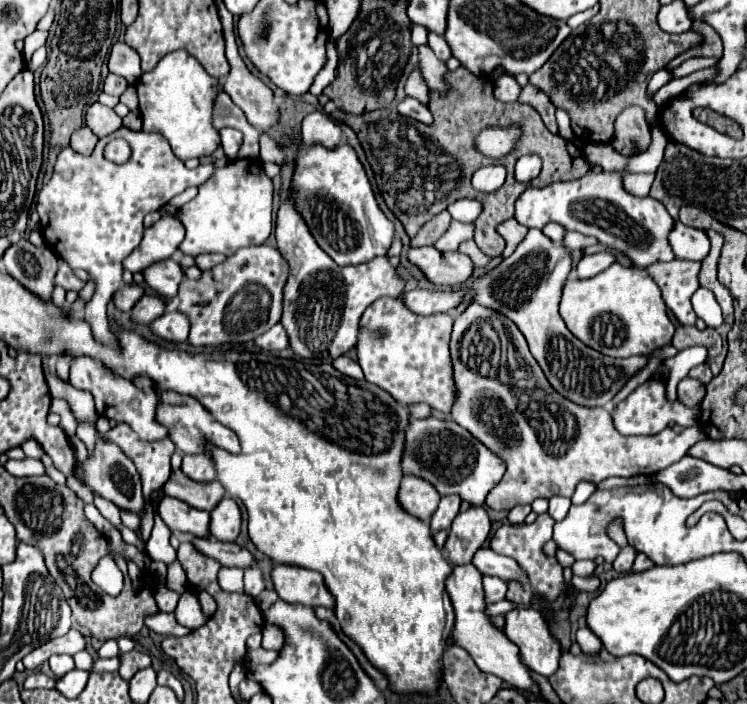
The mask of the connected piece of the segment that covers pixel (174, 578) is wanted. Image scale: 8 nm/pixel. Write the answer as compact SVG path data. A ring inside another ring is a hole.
M177 559L172 564L168 565L166 584L168 588L179 594L187 590L187 577Z

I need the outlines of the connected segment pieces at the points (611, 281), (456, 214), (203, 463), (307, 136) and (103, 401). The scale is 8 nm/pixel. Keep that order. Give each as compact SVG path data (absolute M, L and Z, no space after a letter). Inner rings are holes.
M612 264L608 270L594 278L566 280L560 314L568 330L586 346L612 358L644 356L656 348L670 344L674 336L674 324L666 314L660 288L642 268L624 268Z
M460 198L460 200L452 202L446 210L458 222L474 222L482 212L482 202L474 200L474 198Z
M186 454L182 460L182 472L196 482L216 480L216 466L208 454Z
M312 112L302 122L302 146L320 142L324 148L336 148L342 142L340 126L324 112Z
M80 356L80 358L72 360L72 364L70 364L70 384L74 388L86 390L94 396L98 416L128 424L140 436L140 440L156 442L156 440L168 438L168 428L164 428L162 424L158 424L154 420L154 410L156 410L156 400L158 400L154 390L144 392L144 390L136 388L132 382L114 376L100 362L96 362L94 358L88 358L88 356Z

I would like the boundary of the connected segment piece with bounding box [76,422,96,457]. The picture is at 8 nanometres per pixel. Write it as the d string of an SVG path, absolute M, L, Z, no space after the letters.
M82 422L82 426L78 426L76 436L86 445L88 457L92 456L94 445L96 444L96 428L94 428L94 424Z

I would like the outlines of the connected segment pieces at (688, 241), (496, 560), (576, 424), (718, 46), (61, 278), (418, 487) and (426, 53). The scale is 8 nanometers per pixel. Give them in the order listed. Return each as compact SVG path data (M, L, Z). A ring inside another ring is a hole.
M682 222L674 224L672 232L668 234L668 240L670 240L670 246L672 246L676 258L682 258L682 260L700 262L700 260L704 260L704 256L710 250L710 240L708 240L706 232L690 228Z
M480 548L474 558L472 564L482 572L482 574L490 574L490 576L498 576L502 580L524 580L524 572L520 570L520 566L516 564L516 560L508 558L508 556L500 556L496 552L492 552L490 548Z
M470 304L454 320L452 328L450 352L454 382L458 386L452 418L508 464L504 478L486 498L492 510L510 510L516 504L532 504L536 498L570 498L580 480L600 484L610 476L658 474L684 458L688 448L706 438L698 424L685 428L680 434L668 427L656 436L622 436L616 432L606 408L584 408L556 394L528 348L524 348L524 344L520 348L524 340L520 334L512 320L480 304ZM502 334L510 334L510 340L504 348L504 356L498 356L492 344L502 344ZM508 346L516 350L516 354L510 354L518 356L516 360L508 360ZM482 400L496 400L498 416L484 420Z
M696 20L694 26L692 26L692 30L700 32L704 36L704 44L700 44L696 48L690 48L688 52L676 56L674 60L671 60L666 65L666 68L672 70L680 66L684 60L694 58L694 56L718 56L718 58L722 56L722 40L720 40L720 34L714 32L714 28L710 24L704 24L704 20Z
M60 262L60 268L58 268L58 274L56 274L56 284L66 288L66 290L76 290L80 292L84 288L85 282L82 282L78 276L74 276L72 268L68 268L68 264Z
M404 476L400 486L400 504L404 510L424 522L432 518L440 502L440 494L436 488L428 484L428 480L420 480L420 476Z
M420 46L418 50L420 50L420 70L428 82L428 88L434 88L438 92L446 92L448 90L444 84L444 74L448 72L446 64L440 62L428 46Z

